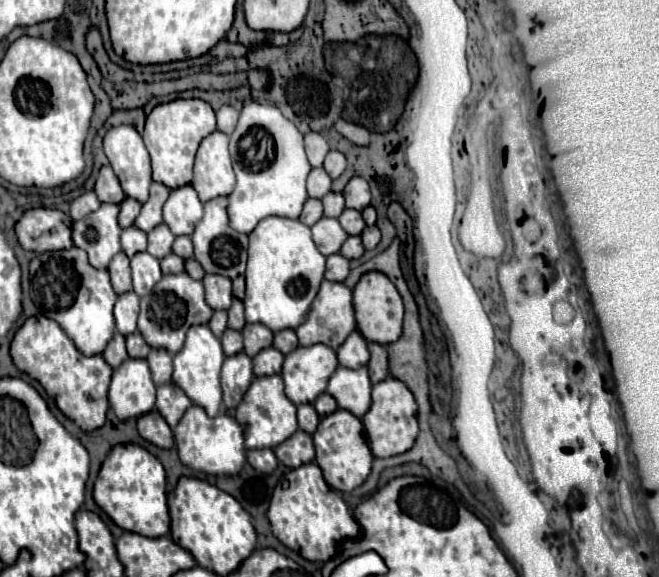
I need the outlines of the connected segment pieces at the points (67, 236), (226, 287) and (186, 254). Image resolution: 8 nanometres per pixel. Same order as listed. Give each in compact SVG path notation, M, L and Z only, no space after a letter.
M29 209L15 225L17 239L23 249L45 253L45 251L59 251L71 249L71 227L73 219L57 209Z
M203 277L205 285L205 299L211 305L211 309L229 309L233 301L233 289L231 289L231 279L227 277Z
M183 235L183 237L177 237L175 243L173 243L173 253L183 257L183 259L191 259L193 257L193 243L191 243L191 237Z

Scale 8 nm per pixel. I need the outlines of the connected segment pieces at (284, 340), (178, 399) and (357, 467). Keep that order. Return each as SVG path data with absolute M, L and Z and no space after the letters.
M283 329L283 331L275 333L275 339L273 339L273 347L275 347L275 349L279 349L283 355L287 355L287 353L295 351L295 349L299 347L295 331L293 331L293 329Z
M165 383L157 387L155 407L163 415L163 419L169 423L169 427L173 429L183 417L183 413L191 407L191 399L175 383Z
M337 409L335 413L327 415L321 419L317 431L313 433L313 441L315 441L315 451L317 451L317 465L323 469L325 481L341 493L349 493L355 487L363 485L365 479L371 473L371 463L373 463L373 453L367 445L365 439L365 429L359 417L355 417L353 413L345 411L345 409Z

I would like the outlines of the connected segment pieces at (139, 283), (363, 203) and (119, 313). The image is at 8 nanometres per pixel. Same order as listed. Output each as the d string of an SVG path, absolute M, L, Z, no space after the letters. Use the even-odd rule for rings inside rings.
M137 253L131 259L131 275L133 275L133 291L143 297L149 295L151 289L161 281L163 273L159 267L159 259L149 253Z
M353 177L345 191L345 205L349 209L357 209L357 211L363 211L365 207L371 205L371 191L369 191L369 183L363 179L363 177Z
M133 291L119 295L117 303L115 303L117 331L123 335L135 333L137 331L137 317L139 317L139 297Z

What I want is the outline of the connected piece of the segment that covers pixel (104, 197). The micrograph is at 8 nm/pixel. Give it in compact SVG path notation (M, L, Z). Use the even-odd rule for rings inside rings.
M103 167L99 171L99 179L95 183L95 193L97 193L99 201L115 203L115 205L121 205L121 201L127 197L111 167Z

